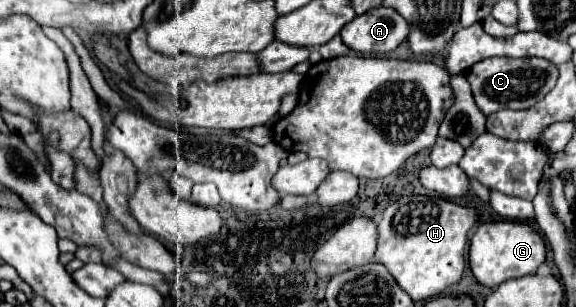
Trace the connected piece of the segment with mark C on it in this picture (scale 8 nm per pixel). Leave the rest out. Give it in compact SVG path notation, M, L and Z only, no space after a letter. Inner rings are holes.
M483 59L477 65L469 67L465 73L471 83L473 97L477 107L491 115L499 109L529 109L537 101L541 101L557 83L559 71L555 63L547 63L547 59Z

